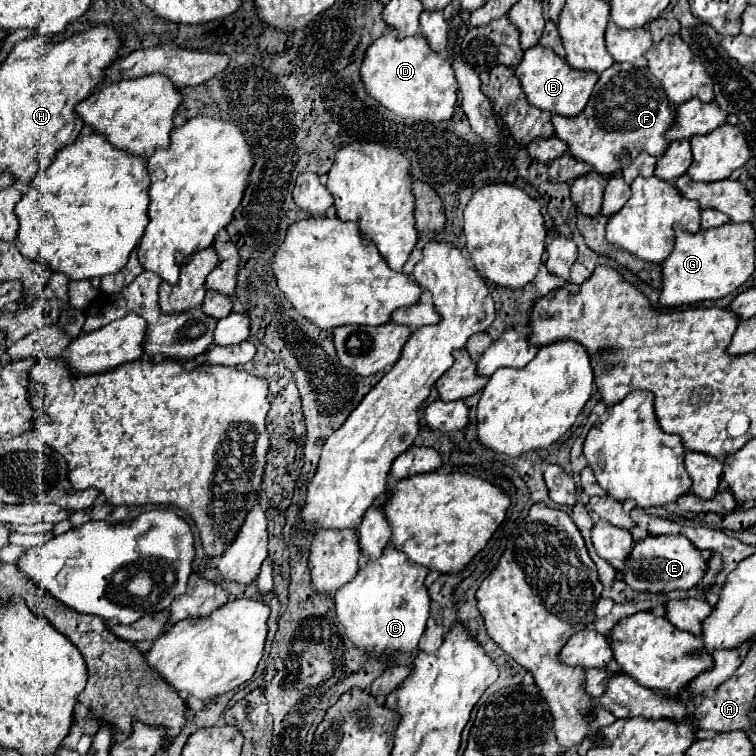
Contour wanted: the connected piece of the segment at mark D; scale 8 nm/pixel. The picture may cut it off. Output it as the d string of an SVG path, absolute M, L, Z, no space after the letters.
M393 32L383 34L367 50L361 76L367 92L399 116L429 122L441 122L453 116L457 100L457 80L453 76L453 68L445 56L431 50L423 34L409 38L397 38Z

